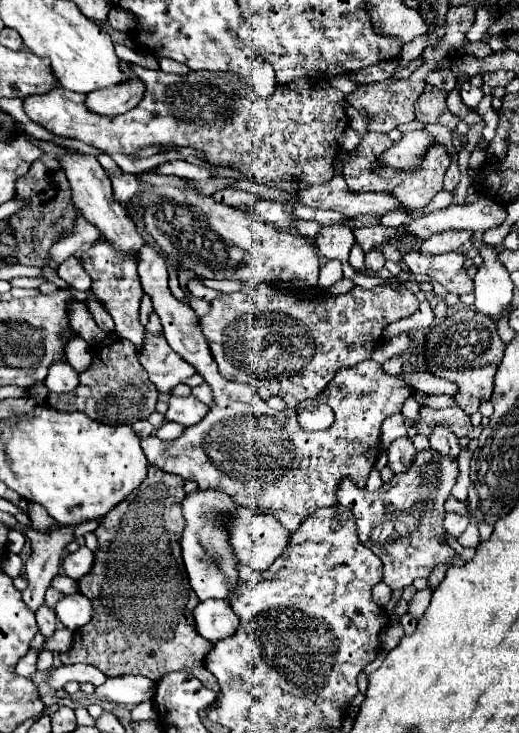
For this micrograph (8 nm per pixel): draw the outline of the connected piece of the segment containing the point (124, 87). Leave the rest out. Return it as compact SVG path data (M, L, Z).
M119 61L119 69L127 75L125 81L87 93L89 109L101 115L119 115L137 107L145 93L145 83L133 73L129 61Z

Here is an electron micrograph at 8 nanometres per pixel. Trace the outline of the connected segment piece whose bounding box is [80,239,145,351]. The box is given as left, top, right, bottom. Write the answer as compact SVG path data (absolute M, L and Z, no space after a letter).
M97 239L91 245L91 249L87 249L82 254L80 260L83 261L83 267L87 269L87 273L93 279L91 291L97 295L97 299L103 303L103 307L115 321L115 333L119 337L133 341L139 351L145 329L139 323L139 301L143 297L143 289L141 289L139 275L137 275L137 259L131 257L129 253L117 251L107 239Z

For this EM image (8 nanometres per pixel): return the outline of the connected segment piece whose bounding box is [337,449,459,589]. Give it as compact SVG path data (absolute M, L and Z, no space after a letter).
M423 449L423 451L417 451L411 467L405 473L397 473L387 485L383 485L377 491L369 493L367 489L357 487L351 477L345 477L339 483L337 501L355 515L359 541L365 547L369 547L373 553L377 553L377 557L383 561L383 569L385 569L383 581L391 589L403 589L403 587L411 585L417 577L429 577L431 569L437 563L449 563L457 555L449 547L449 543L445 539L445 527L443 527L443 519L445 519L443 503L451 495L451 489L457 483L457 475L459 475L459 463L455 457L441 455L435 449Z

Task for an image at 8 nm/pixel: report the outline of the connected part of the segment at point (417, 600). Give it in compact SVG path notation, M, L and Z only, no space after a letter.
M431 589L417 591L415 597L409 601L407 613L409 613L411 617L415 617L415 619L421 619L423 613L425 613L425 609L427 609L427 605L429 605L429 599L431 599Z

